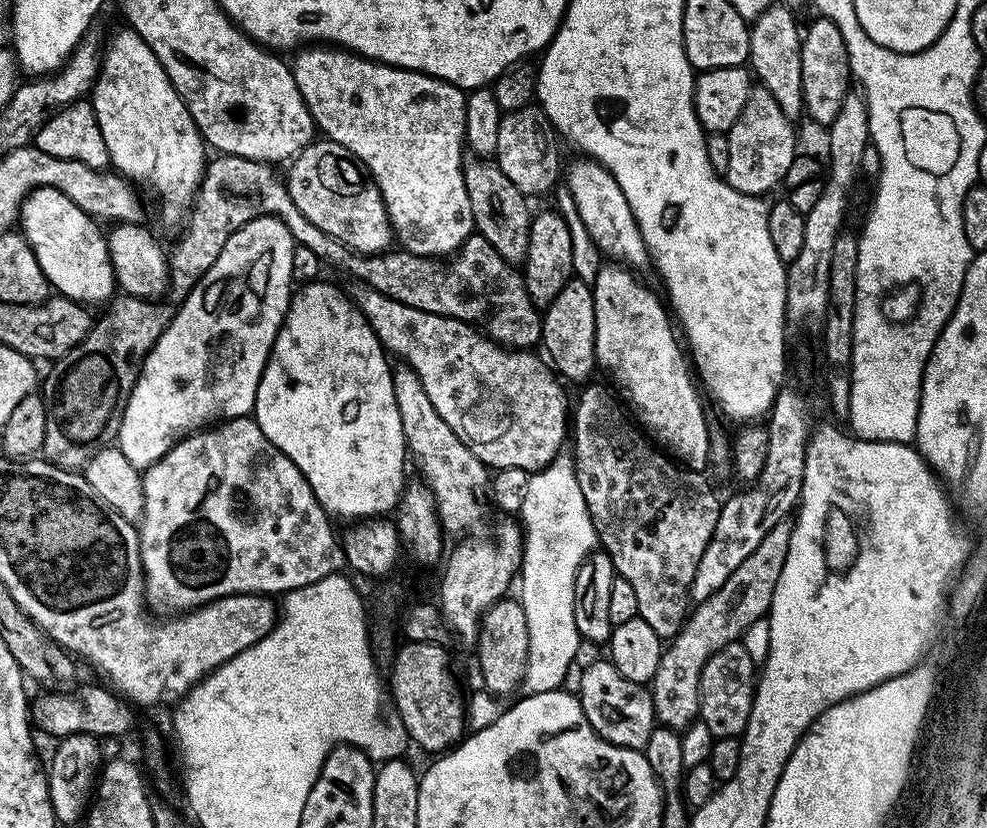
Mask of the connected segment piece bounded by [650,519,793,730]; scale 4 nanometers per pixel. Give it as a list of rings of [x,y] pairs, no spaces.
[[[791,519],[778,522],[778,526],[774,526],[774,530],[766,534],[766,538],[762,538],[758,550],[754,550],[754,554],[750,554],[750,558],[746,558],[746,562],[742,562],[742,566],[738,566],[738,570],[734,570],[734,574],[730,574],[730,578],[726,578],[726,582],[722,582],[722,586],[714,594],[710,594],[710,598],[699,601],[695,610],[685,619],[684,627],[671,637],[669,644],[672,645],[669,648],[667,645],[661,651],[658,670],[652,679],[650,691],[656,719],[663,727],[685,730],[684,728],[690,727],[692,723],[697,723],[700,715],[700,679],[706,662],[714,653],[722,650],[722,646],[737,643],[743,637],[744,631],[754,622],[767,617],[772,607],[774,586],[778,586],[782,566],[786,566],[786,554],[790,554],[792,526]]]

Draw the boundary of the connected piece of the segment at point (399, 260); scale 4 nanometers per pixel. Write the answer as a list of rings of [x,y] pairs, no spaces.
[[[223,154],[215,158],[217,160],[207,161],[191,209],[179,229],[180,237],[172,252],[170,248],[166,256],[166,296],[173,300],[173,305],[179,306],[190,290],[194,290],[206,270],[218,262],[218,254],[222,254],[222,246],[226,246],[230,234],[259,216],[277,216],[286,230],[290,230],[292,239],[314,250],[314,254],[318,254],[325,265],[333,264],[349,272],[353,281],[378,290],[378,294],[386,294],[386,298],[394,298],[394,302],[414,306],[414,310],[426,310],[430,314],[442,314],[474,324],[489,340],[513,350],[532,350],[541,343],[544,335],[542,312],[530,298],[523,275],[505,262],[502,254],[498,254],[498,250],[494,250],[494,246],[490,246],[490,242],[479,234],[469,236],[468,241],[445,260],[403,250],[371,254],[354,252],[341,240],[318,230],[318,226],[314,226],[314,222],[310,222],[306,214],[294,206],[287,183],[272,173],[271,163]]]

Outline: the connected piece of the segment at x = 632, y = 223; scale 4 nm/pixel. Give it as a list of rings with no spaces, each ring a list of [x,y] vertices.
[[[576,158],[572,165],[567,165],[568,192],[572,195],[572,204],[588,231],[588,236],[613,261],[633,270],[649,267],[648,247],[642,238],[642,230],[634,218],[634,210],[630,210],[630,202],[626,202],[626,194],[622,194],[622,186],[614,182],[614,174],[606,170],[597,160]]]

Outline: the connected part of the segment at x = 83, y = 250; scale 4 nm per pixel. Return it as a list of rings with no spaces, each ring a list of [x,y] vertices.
[[[36,188],[32,190],[28,193],[28,196],[25,197],[19,210],[19,231],[22,233],[26,243],[34,250],[34,258],[38,258],[38,266],[42,270],[42,274],[48,280],[49,285],[51,285],[59,295],[65,296],[68,300],[79,300],[80,303],[85,306],[93,306],[92,304],[101,304],[101,306],[107,305],[109,301],[113,299],[114,293],[117,291],[116,275],[112,273],[112,259],[110,258],[110,250],[108,249],[108,238],[103,231],[100,233],[99,227],[101,228],[101,225],[79,209],[70,198],[52,188]]]

